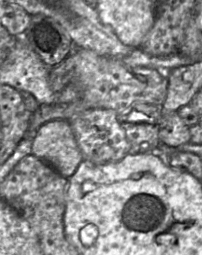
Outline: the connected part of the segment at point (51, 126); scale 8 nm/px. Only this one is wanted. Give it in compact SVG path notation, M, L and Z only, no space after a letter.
M64 119L42 124L33 135L31 152L67 179L83 160L71 125Z

